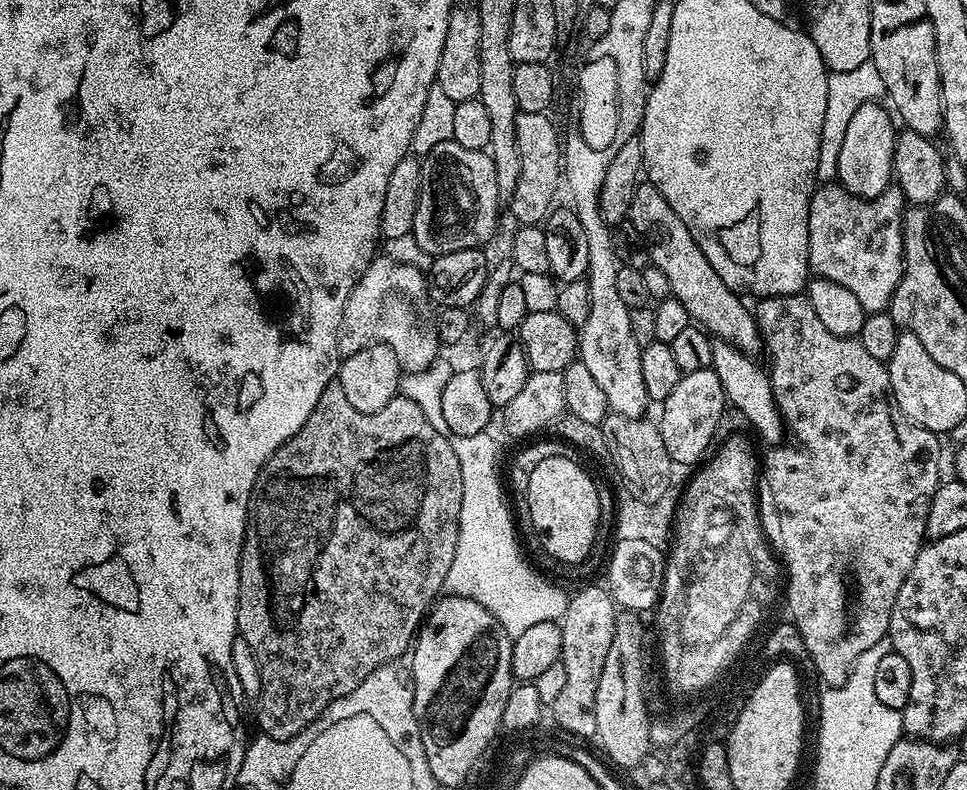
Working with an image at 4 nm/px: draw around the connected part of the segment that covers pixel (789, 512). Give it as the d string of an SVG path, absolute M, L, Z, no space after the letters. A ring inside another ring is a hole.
M797 294L794 296L766 296L759 301L760 305L755 305L754 315L756 317L756 325L760 331L760 342L763 351L768 351L768 356L772 359L772 365L767 365L766 371L770 379L772 380L772 389L774 390L774 398L776 399L776 405L780 408L780 415L784 418L785 429L789 433L792 432L796 435L796 440L800 445L797 448L791 448L788 442L781 443L779 446L772 446L767 449L768 453L762 456L762 488L768 491L768 500L772 503L772 508L776 511L776 540L774 539L775 547L778 549L778 556L781 561L785 564L788 563L788 570L786 566L786 586L788 582L788 612L790 615L791 623L795 624L798 634L802 634L802 642L806 642L806 650L808 651L808 660L810 664L816 667L816 672L825 680L825 685L835 686L838 684L844 684L846 678L852 673L852 669L857 667L860 655L863 652L872 651L874 642L885 639L888 635L888 623L890 622L890 614L892 613L892 607L894 602L898 598L898 590L902 590L902 582L906 582L906 578L910 574L910 570L914 566L914 558L918 558L922 545L926 540L926 522L928 521L928 515L930 514L930 506L932 505L932 499L937 490L940 489L942 483L942 475L940 476L940 440L941 437L937 433L926 430L922 426L915 424L913 420L908 420L906 414L902 414L902 410L897 406L896 399L894 398L894 390L890 386L890 374L886 367L885 361L874 358L871 354L865 350L862 346L862 342L859 338L853 338L850 336L839 336L838 334L830 334L830 330L826 330L826 326L822 326L822 321L818 318L818 314L814 314L814 306L810 306L807 295Z

